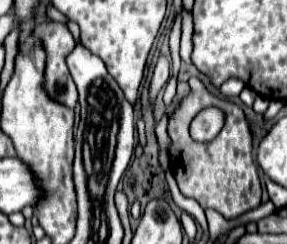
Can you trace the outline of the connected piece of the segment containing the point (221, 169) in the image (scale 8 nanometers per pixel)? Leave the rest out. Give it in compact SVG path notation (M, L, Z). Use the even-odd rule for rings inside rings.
M189 78L191 94L181 102L179 110L169 118L169 136L171 136L171 154L175 168L175 148L179 148L179 158L183 162L183 170L177 170L179 190L195 198L201 208L213 208L225 218L237 218L243 212L249 212L261 204L261 182L257 164L253 160L253 140L245 120L243 110L223 98L213 96L199 78ZM215 106L225 114L225 124L215 140L211 142L195 142L189 134L189 124L203 108Z

